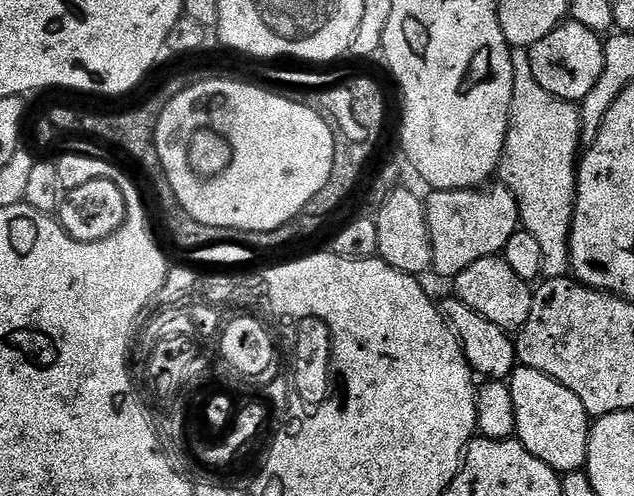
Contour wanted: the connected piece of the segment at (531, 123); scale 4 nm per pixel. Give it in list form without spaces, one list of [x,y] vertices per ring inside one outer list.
[[[514,49],[511,61],[513,102],[497,176],[503,179],[500,180],[502,187],[511,191],[519,203],[521,228],[533,234],[541,246],[542,275],[547,278],[567,276],[571,267],[571,223],[575,213],[575,182],[583,135],[579,108],[572,101],[549,94],[549,90],[533,78],[528,49]]]

